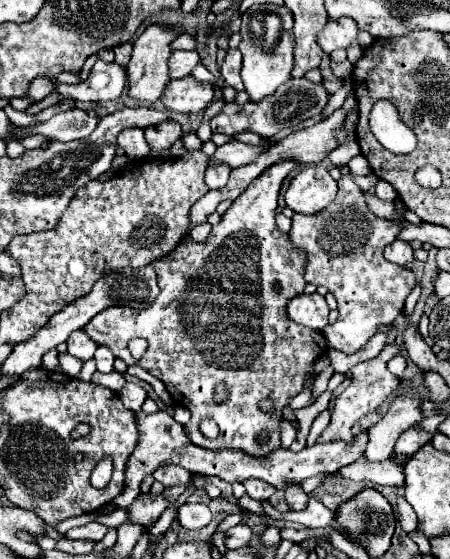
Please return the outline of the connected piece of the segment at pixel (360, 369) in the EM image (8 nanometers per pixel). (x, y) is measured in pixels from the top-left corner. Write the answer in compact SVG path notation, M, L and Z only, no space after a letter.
M386 344L384 350L382 350L376 358L372 358L372 360L368 360L368 362L362 362L362 364L356 364L356 366L352 368L352 382L350 382L350 386L336 398L336 406L334 406L334 412L332 412L332 420L330 420L330 424L324 428L322 436L318 436L316 444L322 444L322 442L326 444L328 440L344 440L346 444L352 444L352 440L354 440L352 426L354 426L364 414L368 414L368 412L372 412L372 410L378 410L392 394L402 392L402 380L396 378L394 374L390 374L388 368L386 368L386 362L388 362L392 356L396 356L396 354L400 354L400 346L398 346L398 344Z

